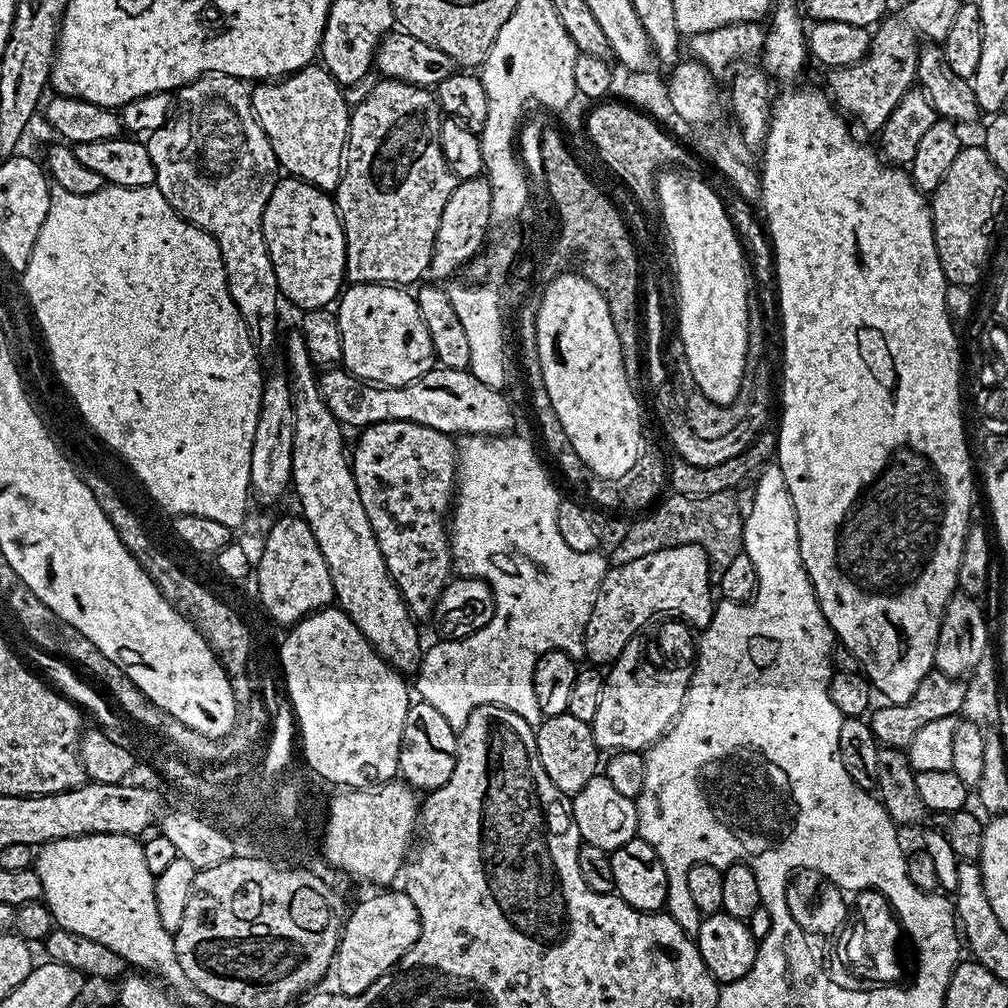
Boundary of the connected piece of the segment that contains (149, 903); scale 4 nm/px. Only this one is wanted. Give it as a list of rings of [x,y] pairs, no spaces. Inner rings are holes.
[[[90,834],[89,836],[75,836],[65,840],[53,840],[39,849],[34,860],[34,867],[42,878],[42,886],[47,893],[46,903],[50,911],[59,913],[60,903],[65,900],[68,905],[64,908],[64,916],[70,922],[73,932],[82,934],[86,938],[94,938],[94,942],[102,942],[102,946],[110,946],[114,954],[124,959],[125,965],[143,970],[148,974],[160,972],[159,979],[165,985],[173,984],[176,988],[189,987],[186,974],[176,957],[176,942],[173,933],[162,926],[162,918],[158,918],[156,905],[156,877],[150,874],[144,861],[144,846],[137,837],[122,834]],[[100,868],[104,877],[100,880],[100,888],[104,892],[91,892],[92,884],[88,881],[88,871]]]

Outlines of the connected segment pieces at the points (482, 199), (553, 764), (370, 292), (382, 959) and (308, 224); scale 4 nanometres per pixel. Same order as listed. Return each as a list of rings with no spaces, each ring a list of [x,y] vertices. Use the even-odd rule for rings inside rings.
[[[478,175],[469,180],[459,181],[454,194],[446,198],[446,210],[442,210],[442,222],[438,222],[438,234],[427,271],[427,275],[433,281],[444,282],[447,276],[454,275],[464,263],[465,267],[474,260],[485,247],[484,239],[488,236],[488,228],[493,227],[491,197],[490,182],[483,175]]]
[[[567,711],[543,717],[540,723],[535,725],[534,731],[538,746],[538,762],[542,762],[546,778],[554,782],[556,789],[565,798],[577,796],[582,786],[586,786],[586,782],[598,775],[598,769],[602,764],[602,749],[594,742],[592,725],[574,718],[574,714]]]
[[[352,284],[343,289],[342,295],[338,300],[339,304],[340,308],[337,307],[335,313],[336,321],[340,324],[340,333],[342,334],[342,354],[344,355],[342,364],[357,380],[367,380],[370,384],[378,384],[386,388],[397,388],[403,384],[413,384],[418,378],[422,378],[422,374],[426,374],[433,368],[434,357],[430,334],[426,330],[426,322],[422,322],[422,314],[418,310],[415,295],[411,291],[391,284]]]
[[[380,890],[377,896],[364,900],[356,909],[347,913],[344,931],[340,933],[340,945],[336,947],[334,961],[335,987],[344,996],[363,996],[372,983],[382,978],[418,942],[420,915],[403,890]]]
[[[284,178],[276,183],[270,194],[270,202],[266,202],[266,210],[262,218],[262,230],[266,238],[266,246],[270,254],[270,262],[274,266],[274,274],[278,278],[280,295],[285,301],[297,304],[300,310],[309,308],[328,308],[341,295],[346,284],[346,238],[344,227],[340,221],[340,213],[336,210],[335,199],[325,189],[315,188],[305,180]]]

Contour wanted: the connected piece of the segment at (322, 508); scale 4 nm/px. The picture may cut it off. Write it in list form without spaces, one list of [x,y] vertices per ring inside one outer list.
[[[296,330],[288,336],[286,371],[292,382],[296,419],[291,487],[294,492],[296,488],[296,496],[300,499],[299,515],[303,516],[310,530],[314,530],[322,558],[326,558],[335,603],[352,619],[354,626],[362,630],[383,660],[401,673],[411,673],[419,665],[422,655],[420,636],[416,633],[417,621],[392,580],[382,558],[382,550],[378,550],[370,518],[366,518],[366,510],[362,510],[362,502],[358,498],[358,486],[352,477],[346,448],[344,452],[344,436],[340,433],[343,432],[342,426],[334,414],[330,414],[322,398],[317,369],[310,354],[306,354],[306,342],[302,342]]]

